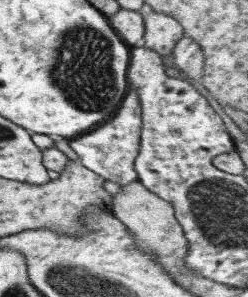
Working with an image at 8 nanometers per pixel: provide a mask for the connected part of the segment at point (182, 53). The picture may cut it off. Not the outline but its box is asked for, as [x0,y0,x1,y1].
[172,35,205,84]

